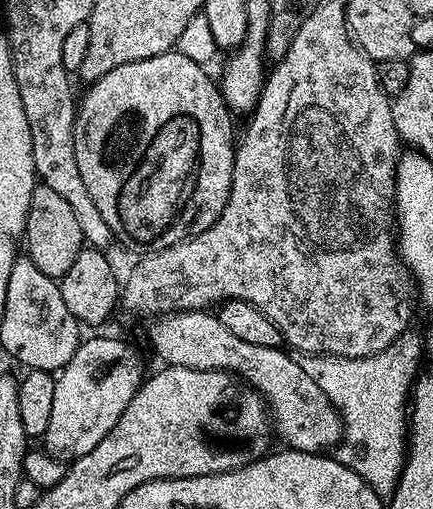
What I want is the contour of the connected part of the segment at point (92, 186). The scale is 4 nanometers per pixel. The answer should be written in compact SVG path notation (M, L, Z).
M174 48L165 54L151 56L147 60L135 60L131 64L119 64L119 68L111 68L111 72L107 72L107 76L95 80L86 89L89 91L82 98L80 95L77 119L73 122L75 164L79 164L79 176L83 176L83 184L87 184L87 192L91 192L91 200L95 200L95 208L99 208L103 220L107 220L107 228L111 228L114 239L118 243L121 241L129 250L152 252L194 238L199 232L211 228L211 224L215 224L215 220L219 220L219 216L227 204L233 183L234 115L226 104L218 83L214 79L212 82L205 70L208 69L202 63L191 60L191 56L183 56Z

